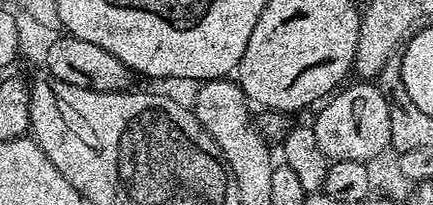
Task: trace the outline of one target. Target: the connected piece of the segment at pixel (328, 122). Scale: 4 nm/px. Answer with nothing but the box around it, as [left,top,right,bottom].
[314,81,391,164]

